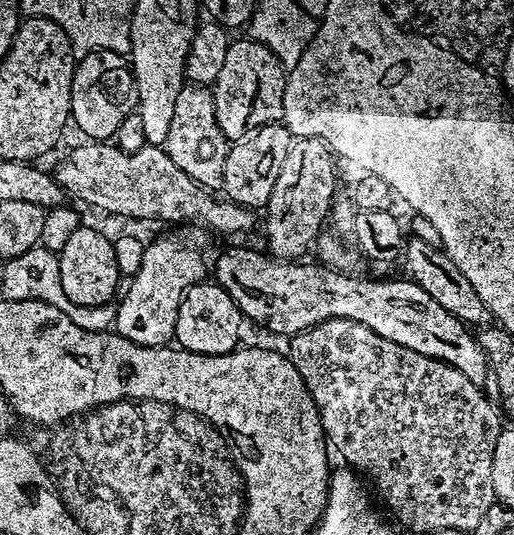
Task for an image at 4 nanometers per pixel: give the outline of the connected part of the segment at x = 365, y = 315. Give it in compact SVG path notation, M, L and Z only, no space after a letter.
M228 249L216 261L214 281L228 292L234 303L238 303L241 313L251 324L253 321L272 333L291 335L306 331L326 319L354 319L354 323L370 327L374 335L382 335L382 339L390 339L390 343L402 343L402 347L410 347L410 351L418 351L418 355L433 357L452 365L475 385L483 386L489 380L488 356L482 351L473 330L446 311L415 282L409 279L375 281L372 277L351 277L351 272L331 269L328 265L300 264L304 263L273 259L267 252L259 253L256 249Z

